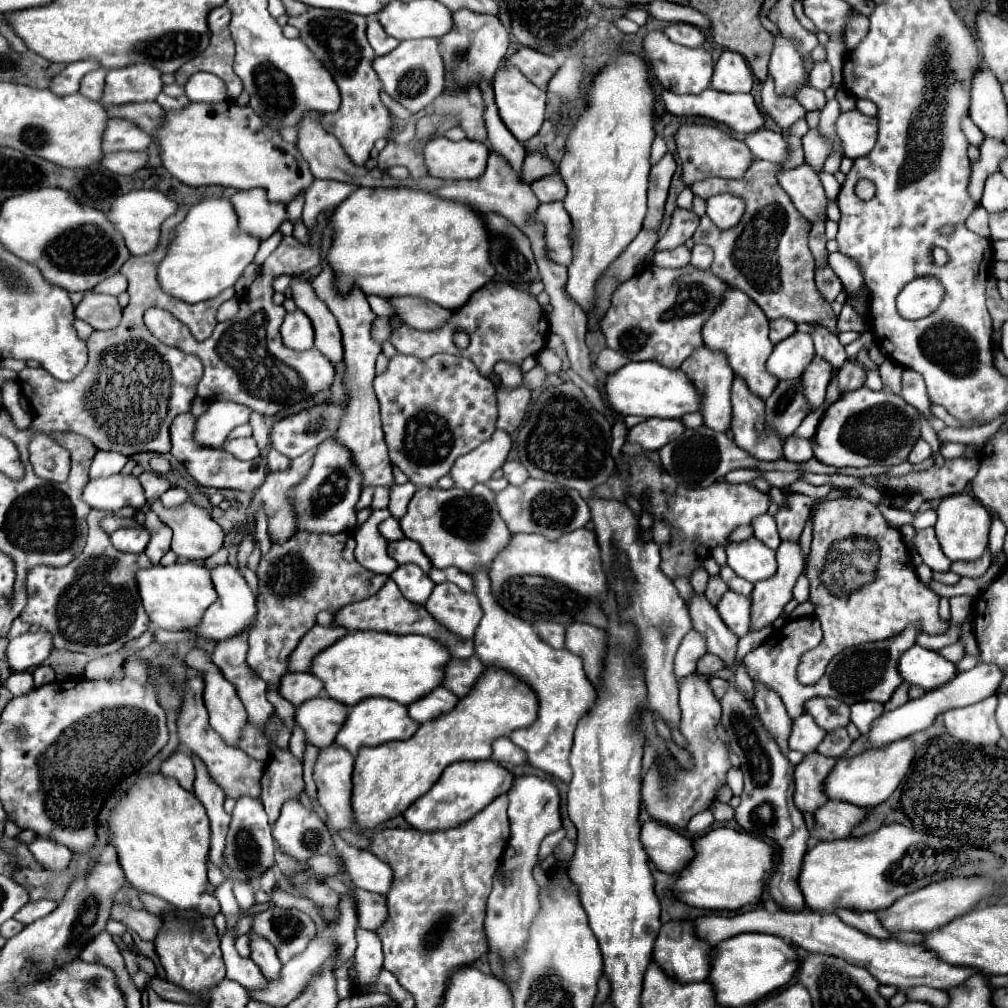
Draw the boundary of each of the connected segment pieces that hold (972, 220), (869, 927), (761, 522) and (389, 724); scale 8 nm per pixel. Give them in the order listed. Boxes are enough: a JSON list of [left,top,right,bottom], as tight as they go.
[[966,206,990,238],[836,908,890,938],[752,514,780,550],[336,698,420,754]]

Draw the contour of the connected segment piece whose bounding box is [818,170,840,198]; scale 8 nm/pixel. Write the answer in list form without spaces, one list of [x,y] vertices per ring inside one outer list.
[[[820,170],[820,180],[824,184],[824,190],[826,190],[826,196],[828,198],[838,198],[838,192],[840,192],[840,184],[838,180],[834,178],[834,174],[826,174],[824,170]]]

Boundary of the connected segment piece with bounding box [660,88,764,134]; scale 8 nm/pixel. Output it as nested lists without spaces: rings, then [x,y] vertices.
[[[708,88],[696,96],[678,96],[678,94],[672,94],[670,90],[662,90],[660,98],[662,98],[666,110],[674,112],[678,116],[706,116],[710,120],[724,122],[726,126],[730,126],[732,130],[742,132],[742,134],[752,134],[752,132],[764,128],[764,116],[760,114],[752,94],[726,94],[726,92]]]

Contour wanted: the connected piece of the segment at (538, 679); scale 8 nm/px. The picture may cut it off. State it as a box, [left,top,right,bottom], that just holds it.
[470,566,596,782]

